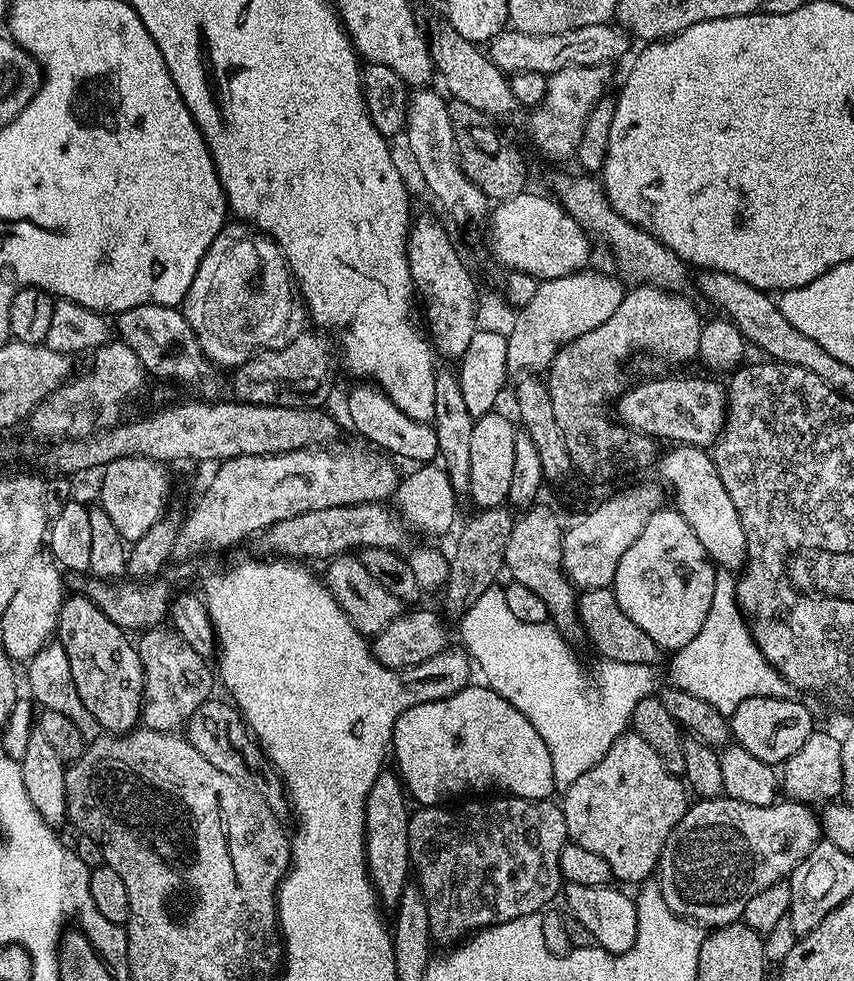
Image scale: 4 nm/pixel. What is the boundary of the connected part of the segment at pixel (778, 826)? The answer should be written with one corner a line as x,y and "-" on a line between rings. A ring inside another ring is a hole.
723,794
712,800
697,799
678,826
674,826
670,838
666,838
658,865
662,898
675,916
697,925
737,923
743,917
746,902
750,902
758,890
766,890
766,886
774,886
774,882
791,877
793,870
803,864
810,850
814,850
821,840
819,815
798,800
784,798
770,806
746,806
746,802
731,800

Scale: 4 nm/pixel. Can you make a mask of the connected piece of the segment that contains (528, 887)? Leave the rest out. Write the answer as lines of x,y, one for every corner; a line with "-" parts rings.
507,794
468,798
460,803
464,802
457,808
420,806
409,818
411,867
415,883
419,884
426,898
432,939
437,945
455,946
495,924
505,924
526,914
543,913
551,905
548,903
562,892
560,855
569,839
564,809
559,803
552,804
551,799
527,800

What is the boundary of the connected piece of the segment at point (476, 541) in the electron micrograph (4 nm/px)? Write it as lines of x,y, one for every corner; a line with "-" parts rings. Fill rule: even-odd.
507,507
485,508
475,514
477,516
461,530
456,540
456,553
451,553
448,580
442,590
443,611
448,611
453,618
463,616
467,608
474,606
474,602
486,594
486,590
497,587
498,570
504,568
506,542
510,542
512,533
514,516

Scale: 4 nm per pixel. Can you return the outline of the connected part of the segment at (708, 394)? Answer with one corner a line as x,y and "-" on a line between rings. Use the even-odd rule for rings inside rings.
668,376
665,380
634,384
615,401
615,415
619,423
633,432
642,432
661,441
672,440
668,442
676,446
689,444
692,448
711,449
724,431
728,393
725,385
716,381
719,379
708,379
712,380
703,380
700,376

